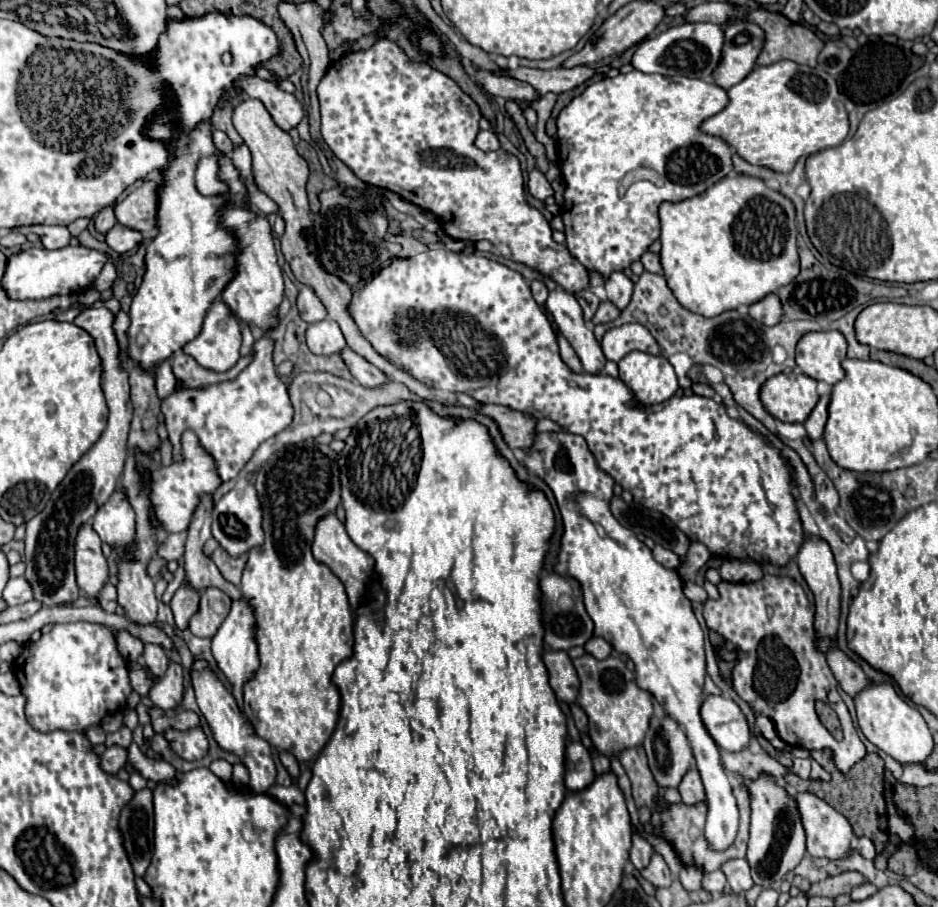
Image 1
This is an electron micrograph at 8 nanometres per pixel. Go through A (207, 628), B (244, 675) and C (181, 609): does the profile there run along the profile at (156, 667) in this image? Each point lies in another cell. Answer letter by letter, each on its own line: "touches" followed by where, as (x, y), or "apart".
A: apart
B: apart
C: apart

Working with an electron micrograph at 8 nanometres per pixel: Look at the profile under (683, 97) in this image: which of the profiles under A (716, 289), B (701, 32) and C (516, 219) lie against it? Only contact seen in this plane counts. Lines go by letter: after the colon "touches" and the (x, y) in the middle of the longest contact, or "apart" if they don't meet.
A: touches (684, 200)
B: touches (673, 76)
C: touches (575, 258)

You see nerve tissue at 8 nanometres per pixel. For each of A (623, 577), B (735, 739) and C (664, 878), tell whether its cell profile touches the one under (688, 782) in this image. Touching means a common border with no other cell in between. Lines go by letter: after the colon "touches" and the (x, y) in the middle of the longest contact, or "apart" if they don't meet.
A: touches (701, 781)
B: apart
C: apart

